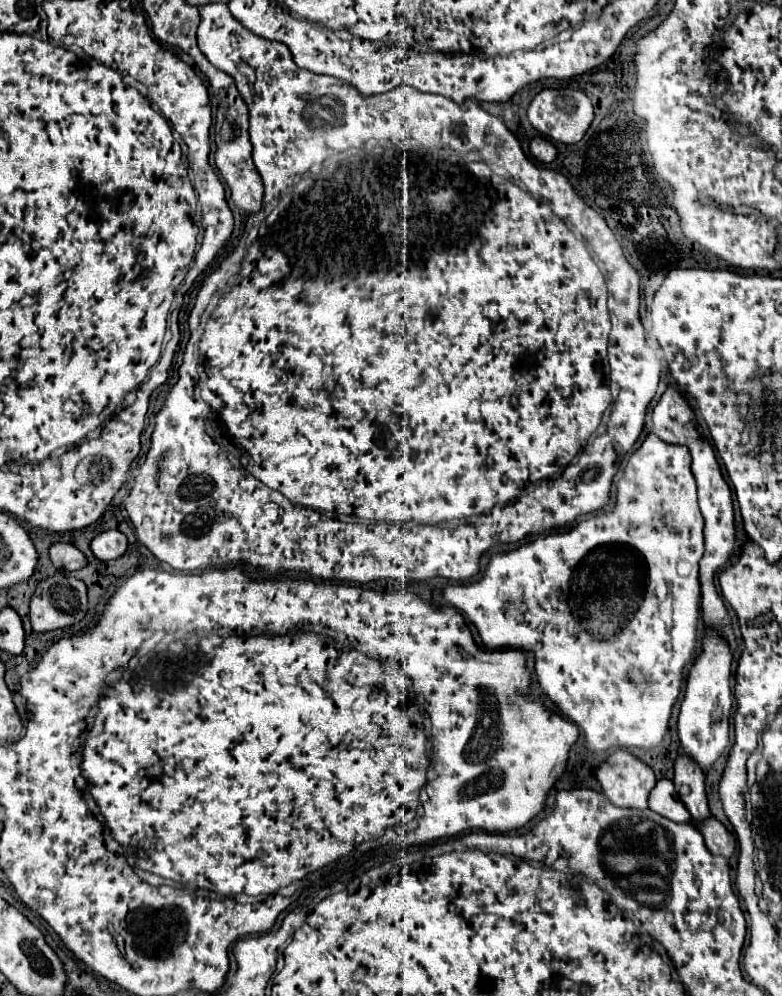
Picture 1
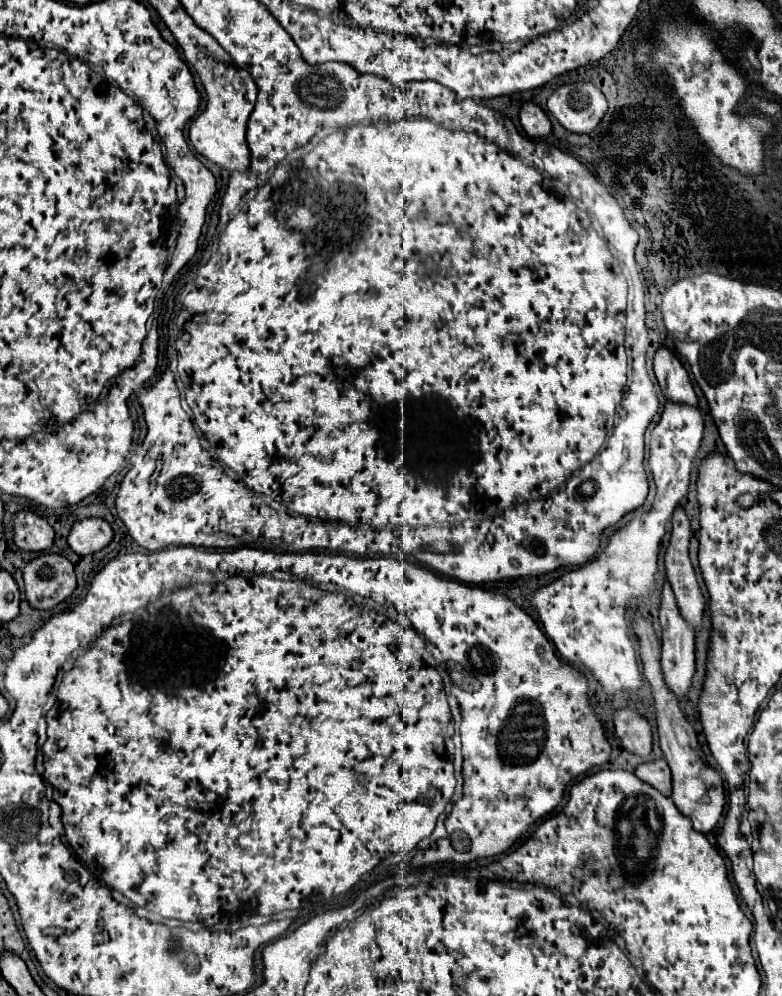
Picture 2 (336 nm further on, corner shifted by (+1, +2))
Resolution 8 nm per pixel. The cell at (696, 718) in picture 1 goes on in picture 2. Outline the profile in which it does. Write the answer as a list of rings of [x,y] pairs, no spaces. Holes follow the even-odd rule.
[[[677,506],[671,518],[673,530],[671,530],[671,540],[665,550],[665,570],[667,578],[673,586],[677,604],[685,620],[689,620],[695,628],[701,624],[703,608],[705,608],[705,598],[699,590],[695,570],[689,560],[689,538],[691,538],[691,528],[689,528],[689,518],[683,510],[683,506]]]

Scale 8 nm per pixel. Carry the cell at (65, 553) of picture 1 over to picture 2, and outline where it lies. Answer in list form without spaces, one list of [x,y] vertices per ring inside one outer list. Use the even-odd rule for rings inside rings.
[[[19,510],[13,516],[13,542],[21,550],[45,552],[53,546],[55,532],[39,514],[31,510]]]

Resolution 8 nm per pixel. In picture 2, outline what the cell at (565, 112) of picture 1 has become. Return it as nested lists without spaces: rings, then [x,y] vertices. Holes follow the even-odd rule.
[[[565,84],[547,100],[549,112],[571,132],[591,132],[607,112],[603,92],[593,84]]]

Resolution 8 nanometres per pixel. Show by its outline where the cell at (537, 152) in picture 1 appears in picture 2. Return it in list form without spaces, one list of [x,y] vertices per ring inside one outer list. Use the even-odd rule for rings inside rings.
[[[527,102],[521,106],[519,120],[521,120],[523,130],[531,138],[545,138],[547,134],[551,134],[551,122],[549,122],[547,114],[533,102]]]

